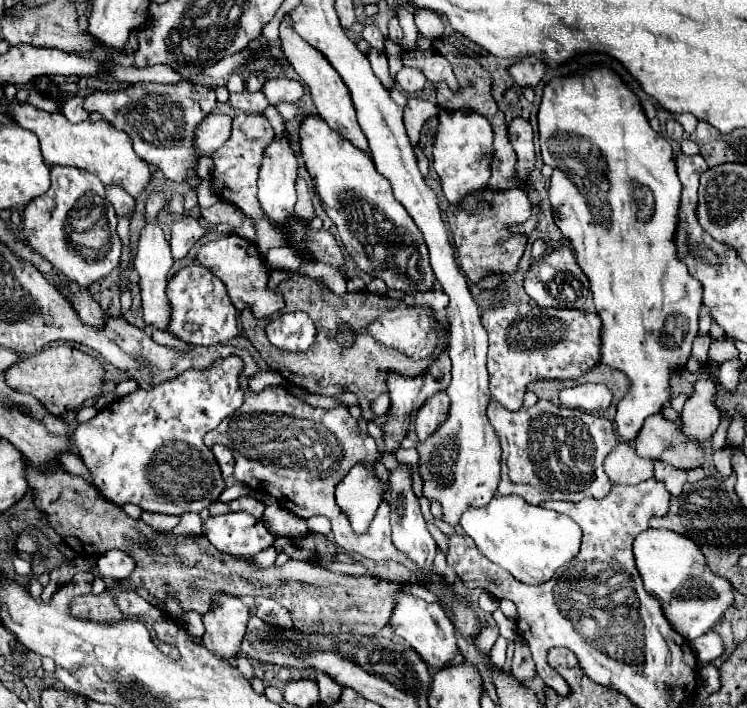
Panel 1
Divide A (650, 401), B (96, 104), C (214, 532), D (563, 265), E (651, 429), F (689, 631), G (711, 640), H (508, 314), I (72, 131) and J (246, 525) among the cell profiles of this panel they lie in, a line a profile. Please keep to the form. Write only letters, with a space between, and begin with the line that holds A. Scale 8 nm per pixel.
A
B
C J
D
E
F
G
H
I

